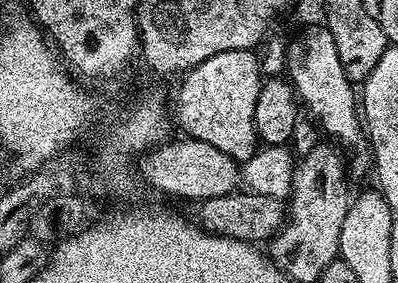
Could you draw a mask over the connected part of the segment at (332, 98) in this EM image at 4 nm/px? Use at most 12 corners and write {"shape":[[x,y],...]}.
{"shape":[[324,23],[287,45],[298,102],[338,146],[363,141],[355,85]]}

